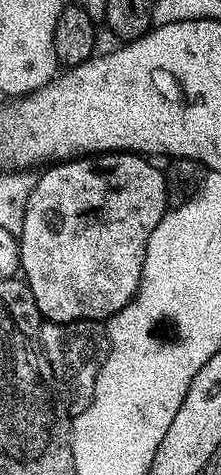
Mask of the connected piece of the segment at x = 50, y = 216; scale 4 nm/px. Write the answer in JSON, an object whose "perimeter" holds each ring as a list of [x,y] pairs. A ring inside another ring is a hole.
{"perimeter":[[[109,152],[107,154],[89,154],[87,156],[81,156],[78,158],[69,158],[63,162],[57,162],[55,164],[49,165],[48,170],[44,175],[39,175],[36,178],[36,183],[34,184],[34,190],[30,192],[30,200],[26,202],[25,215],[22,219],[22,228],[18,235],[18,241],[20,243],[20,269],[19,273],[22,275],[23,281],[27,282],[30,292],[34,296],[34,304],[38,304],[40,309],[41,319],[50,322],[87,322],[89,320],[97,320],[96,318],[101,318],[101,320],[107,320],[112,317],[113,314],[118,313],[122,308],[126,308],[126,304],[132,302],[132,297],[138,292],[140,287],[140,281],[142,280],[142,264],[146,260],[146,244],[150,244],[150,232],[154,232],[154,228],[158,228],[160,221],[164,219],[164,215],[168,213],[170,207],[167,201],[168,189],[166,188],[166,180],[164,179],[164,170],[161,167],[156,167],[155,161],[149,160],[147,157],[133,154],[131,152]],[[160,197],[160,202],[148,202],[151,198]]]}

